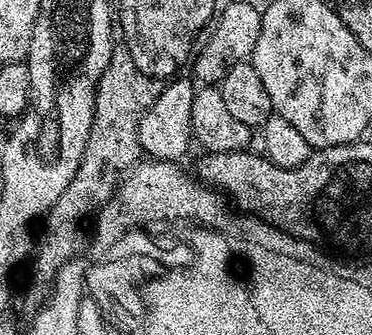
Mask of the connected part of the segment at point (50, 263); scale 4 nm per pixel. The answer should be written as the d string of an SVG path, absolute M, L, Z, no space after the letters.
M115 17L115 36L120 39L127 57L131 59L131 67L127 63L119 63L119 61L115 63L113 53L99 79L93 122L87 147L81 156L79 171L75 171L75 179L67 183L67 191L59 195L59 203L55 203L55 207L51 207L51 211L45 214L43 224L40 226L42 229L39 229L39 236L31 253L33 282L25 293L25 305L30 311L41 308L50 294L57 272L67 262L80 258L86 252L87 229L85 233L81 224L113 200L125 174L138 164L142 156L139 123L143 115L149 110L151 103L159 99L159 95L169 86L169 83L178 80L193 63L194 57L185 57L185 61L181 61L181 65L177 65L173 73L145 73L145 69L137 65L137 57L133 57L133 49L129 49L129 37L125 37L125 17Z

